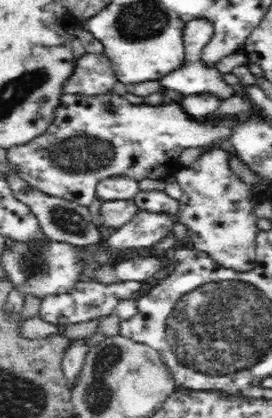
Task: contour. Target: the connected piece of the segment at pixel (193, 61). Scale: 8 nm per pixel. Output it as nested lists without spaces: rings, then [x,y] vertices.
[[[193,19],[183,24],[181,32],[184,42],[184,58],[181,66],[164,76],[161,79],[161,84],[167,89],[175,90],[182,99],[191,95],[211,95],[222,102],[233,98],[235,95],[242,95],[240,87],[227,84],[223,77],[224,74],[204,60],[203,49],[214,34],[214,23],[210,23],[205,19]]]

